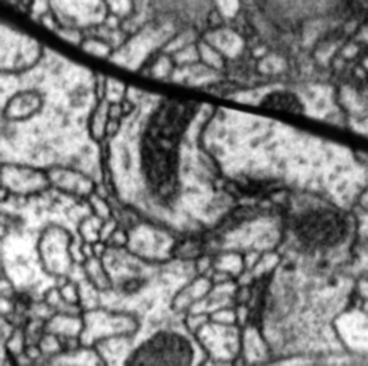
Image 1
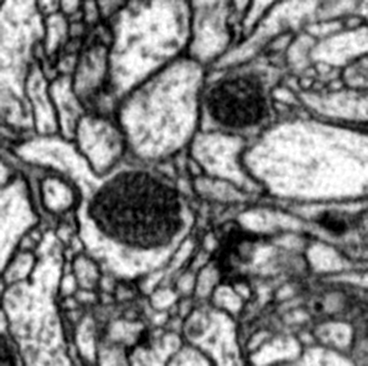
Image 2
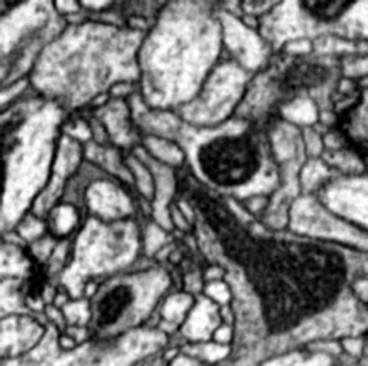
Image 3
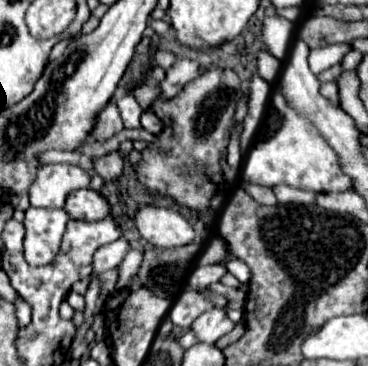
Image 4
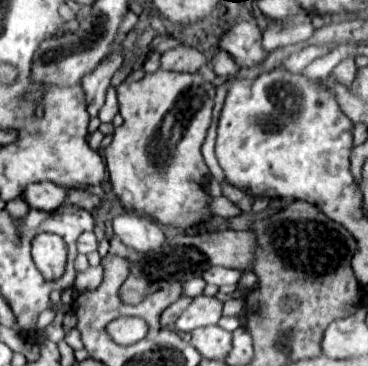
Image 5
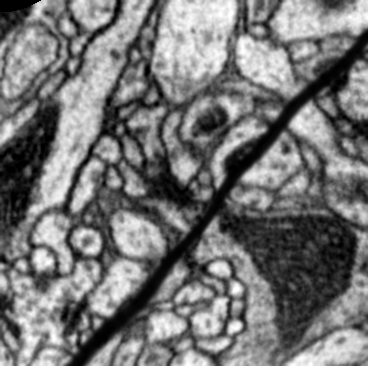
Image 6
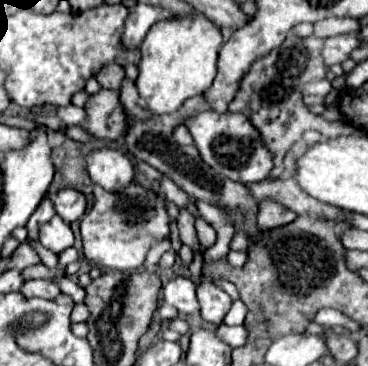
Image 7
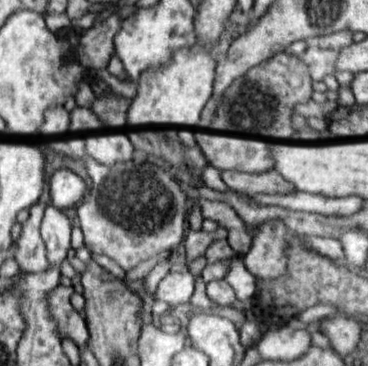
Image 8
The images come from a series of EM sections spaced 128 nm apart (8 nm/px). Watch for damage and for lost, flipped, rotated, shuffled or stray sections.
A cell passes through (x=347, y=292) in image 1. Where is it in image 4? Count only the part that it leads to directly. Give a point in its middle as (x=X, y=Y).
(x=311, y=269)

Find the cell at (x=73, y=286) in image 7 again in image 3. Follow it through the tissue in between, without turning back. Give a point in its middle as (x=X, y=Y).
(x=77, y=311)

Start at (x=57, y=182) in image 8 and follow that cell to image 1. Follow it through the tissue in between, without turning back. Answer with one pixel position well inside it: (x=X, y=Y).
(x=21, y=181)

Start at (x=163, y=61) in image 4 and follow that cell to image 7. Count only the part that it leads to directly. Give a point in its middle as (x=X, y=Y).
(x=48, y=57)

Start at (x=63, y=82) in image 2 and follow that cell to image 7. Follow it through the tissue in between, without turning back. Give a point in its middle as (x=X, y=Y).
(x=106, y=120)

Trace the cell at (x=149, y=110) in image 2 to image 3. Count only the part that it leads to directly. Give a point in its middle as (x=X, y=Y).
(x=179, y=51)

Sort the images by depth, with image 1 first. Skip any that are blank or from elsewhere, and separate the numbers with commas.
1, 5, 4, 6, 3, 7, 8, 2

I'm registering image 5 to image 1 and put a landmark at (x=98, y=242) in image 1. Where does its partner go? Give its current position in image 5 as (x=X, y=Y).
(x=95, y=250)

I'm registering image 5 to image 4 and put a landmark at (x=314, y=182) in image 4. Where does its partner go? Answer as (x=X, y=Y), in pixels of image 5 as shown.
(x=307, y=185)

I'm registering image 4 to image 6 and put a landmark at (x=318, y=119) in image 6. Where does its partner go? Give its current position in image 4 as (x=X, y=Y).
(x=334, y=114)

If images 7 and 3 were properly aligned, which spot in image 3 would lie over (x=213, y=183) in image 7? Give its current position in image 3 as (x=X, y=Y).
(x=206, y=200)

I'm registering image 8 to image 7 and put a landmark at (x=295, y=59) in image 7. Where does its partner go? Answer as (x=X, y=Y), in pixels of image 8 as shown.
(x=294, y=72)

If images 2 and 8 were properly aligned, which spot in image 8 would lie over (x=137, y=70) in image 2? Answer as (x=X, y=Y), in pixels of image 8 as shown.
(x=136, y=85)

